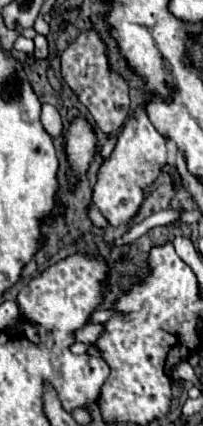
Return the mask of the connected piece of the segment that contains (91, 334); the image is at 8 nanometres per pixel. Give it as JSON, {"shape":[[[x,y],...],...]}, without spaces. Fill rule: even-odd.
{"shape":[[[100,323],[98,325],[86,325],[86,327],[82,327],[82,331],[76,331],[76,339],[80,343],[94,343],[100,333],[102,333],[102,325]]]}

